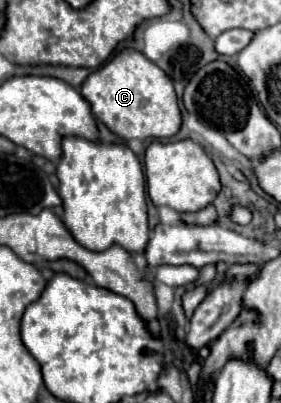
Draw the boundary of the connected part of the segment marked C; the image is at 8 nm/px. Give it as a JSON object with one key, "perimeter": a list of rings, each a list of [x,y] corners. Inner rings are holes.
{"perimeter":[[[123,50],[111,62],[91,72],[81,86],[81,94],[91,104],[95,118],[123,140],[171,138],[181,128],[181,108],[173,82],[157,64],[137,50]]]}

